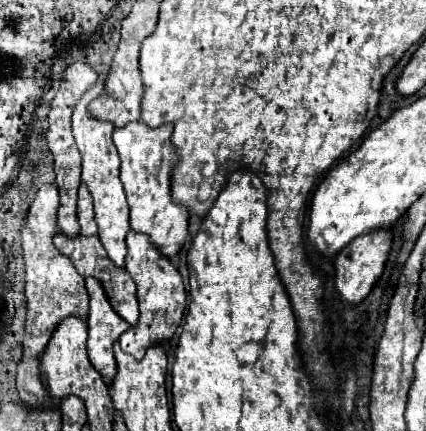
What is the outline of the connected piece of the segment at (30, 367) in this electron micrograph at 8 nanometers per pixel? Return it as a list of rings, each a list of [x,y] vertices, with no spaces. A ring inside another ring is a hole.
[[[56,185],[40,187],[36,191],[32,205],[26,211],[24,225],[20,229],[20,241],[22,241],[24,265],[26,265],[28,319],[26,319],[26,333],[24,333],[24,357],[16,373],[16,389],[20,393],[22,403],[26,403],[28,407],[54,405],[38,375],[38,363],[56,325],[70,315],[78,315],[80,319],[86,319],[88,315],[88,293],[84,287],[84,277],[78,275],[70,259],[66,259],[52,243],[54,231],[58,231],[56,209],[58,209],[58,187]]]

